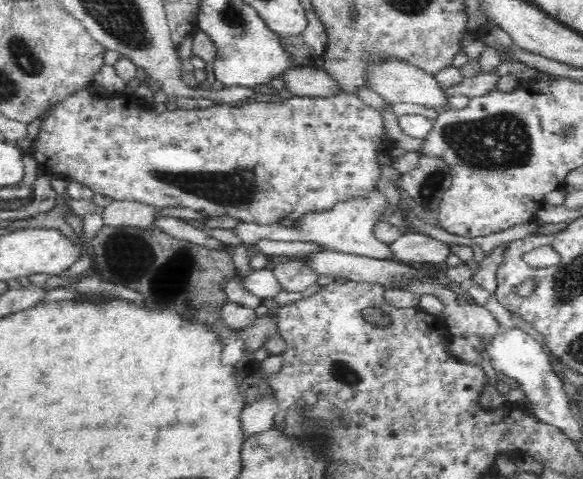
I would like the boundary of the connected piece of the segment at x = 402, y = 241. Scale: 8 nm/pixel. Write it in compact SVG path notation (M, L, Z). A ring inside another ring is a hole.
M402 233L392 244L389 244L392 251L391 260L403 262L410 265L413 262L445 262L452 254L448 244L434 239L422 233Z

